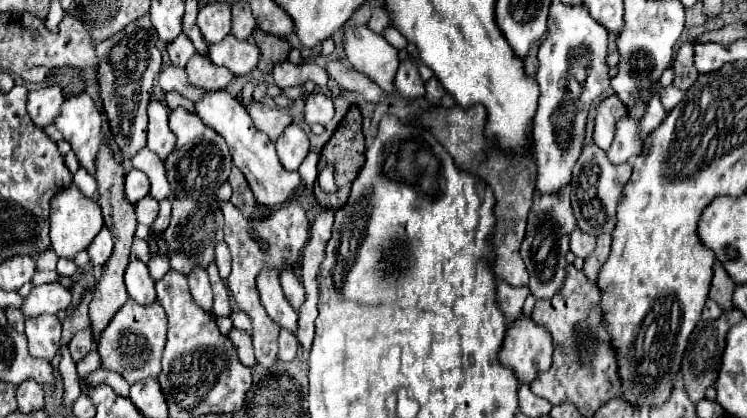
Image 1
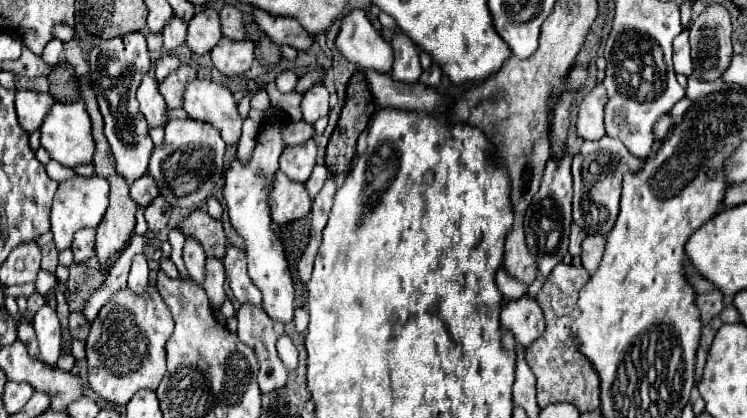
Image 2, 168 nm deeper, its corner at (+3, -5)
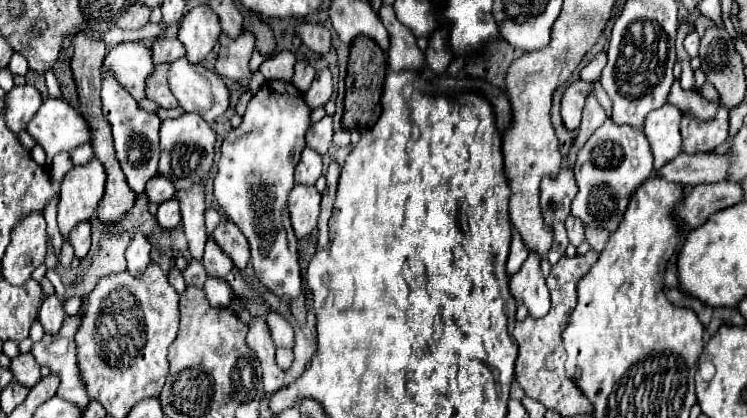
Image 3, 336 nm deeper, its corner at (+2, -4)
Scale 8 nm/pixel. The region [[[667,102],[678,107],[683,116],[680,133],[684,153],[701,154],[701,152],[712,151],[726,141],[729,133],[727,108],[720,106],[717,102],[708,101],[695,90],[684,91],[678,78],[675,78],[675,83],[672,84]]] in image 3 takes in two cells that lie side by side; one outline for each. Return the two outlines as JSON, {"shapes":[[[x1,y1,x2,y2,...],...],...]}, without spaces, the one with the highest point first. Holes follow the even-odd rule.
{"shapes":[[[675,78,675,83,672,84,667,102,678,107,683,117,699,119,700,121,714,119,718,113,718,108,720,108,719,103,708,101,695,90,684,91,678,78]],[[720,106,716,117,710,121,683,117,680,127,682,151,687,154,701,154,724,143,729,133,728,112,727,108]]]}

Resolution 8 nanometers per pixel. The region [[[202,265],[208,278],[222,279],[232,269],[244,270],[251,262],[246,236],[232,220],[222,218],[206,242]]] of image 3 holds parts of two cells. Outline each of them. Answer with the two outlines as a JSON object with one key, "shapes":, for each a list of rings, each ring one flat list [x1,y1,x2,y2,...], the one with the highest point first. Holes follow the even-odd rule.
{"shapes":[[[222,218,220,224,209,234,209,238,212,238,223,253,230,257,234,268,239,269,239,271,244,270,247,264,251,262,246,236,232,220]],[[209,238,206,242,201,261,206,270,206,275,208,275,207,277,212,279,224,280,225,275,231,273,232,269,235,269,230,257,223,253,222,249,218,247,218,244,214,243,212,238]]]}

